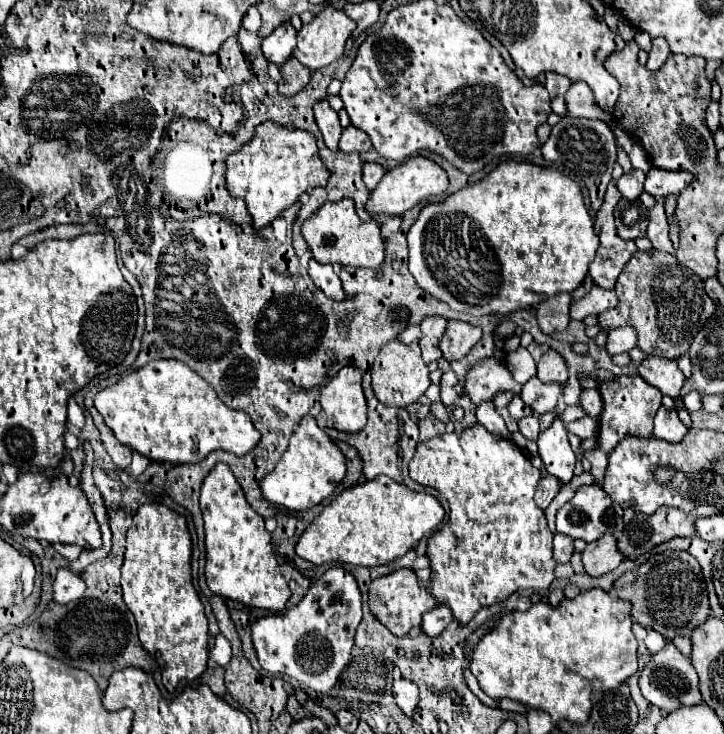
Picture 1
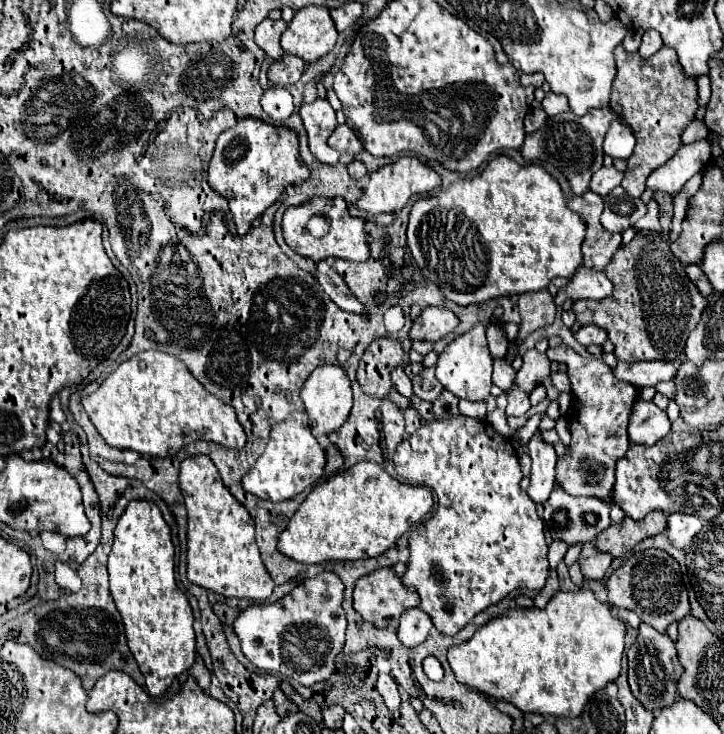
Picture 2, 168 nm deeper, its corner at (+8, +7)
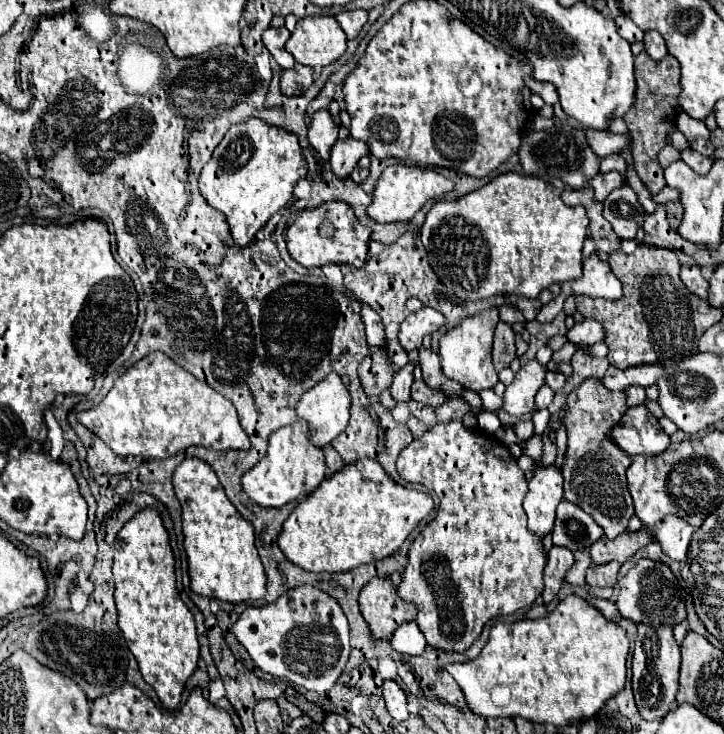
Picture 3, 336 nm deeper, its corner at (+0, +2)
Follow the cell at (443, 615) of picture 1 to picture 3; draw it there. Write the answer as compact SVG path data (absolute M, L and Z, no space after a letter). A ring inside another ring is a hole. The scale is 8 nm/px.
M404 622L402 626L398 626L398 630L392 634L390 638L390 646L400 652L400 654L408 654L408 656L420 656L426 648L426 638L420 634L418 626L414 622Z

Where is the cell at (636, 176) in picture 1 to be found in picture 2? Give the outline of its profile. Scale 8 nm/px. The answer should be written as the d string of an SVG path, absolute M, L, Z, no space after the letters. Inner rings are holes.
M602 167L600 171L594 173L594 177L592 177L592 181L590 181L590 189L596 191L598 195L606 197L614 187L620 185L622 177L624 177L624 171L618 171L616 167L610 167L610 169Z

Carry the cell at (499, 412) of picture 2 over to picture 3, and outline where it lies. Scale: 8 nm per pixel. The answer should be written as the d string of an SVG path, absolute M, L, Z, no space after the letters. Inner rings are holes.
M492 389L482 390L478 394L483 402L485 410L494 408L494 411L498 411L502 408L502 397L497 396Z

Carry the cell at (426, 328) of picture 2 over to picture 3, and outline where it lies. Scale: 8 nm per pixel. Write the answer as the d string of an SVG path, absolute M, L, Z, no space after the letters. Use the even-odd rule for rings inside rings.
M420 308L406 316L406 320L400 324L400 344L408 352L412 348L422 346L422 338L426 334L436 332L444 326L444 316L438 314L434 308Z

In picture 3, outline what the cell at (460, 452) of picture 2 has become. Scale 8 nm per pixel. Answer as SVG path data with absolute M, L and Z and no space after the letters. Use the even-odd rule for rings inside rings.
M448 422L448 424L436 424L432 428L428 428L424 432L424 436L420 440L414 440L410 446L406 446L400 456L398 456L398 474L408 480L408 482L416 482L416 484L422 484L426 488L430 488L432 492L436 492L436 496L440 498L440 508L438 508L438 514L432 522L428 522L424 526L424 530L416 536L416 540L412 542L410 546L410 552L408 552L408 564L402 572L402 582L396 586L398 590L398 596L404 600L404 602L412 602L418 610L416 614L416 624L418 628L422 630L422 634L426 636L426 642L434 648L440 648L440 650L446 650L446 652L464 652L470 648L470 644L480 636L484 624L494 618L494 616L504 616L504 614L514 614L516 610L520 608L526 608L534 602L534 598L538 594L542 594L544 590L544 582L542 582L542 570L546 566L546 556L542 552L542 540L534 538L526 526L526 512L522 508L522 500L526 496L526 490L528 490L528 482L526 482L526 476L524 472L518 468L516 460L512 458L512 454L508 452L508 448L500 442L500 440L492 440L494 436L482 432L480 428L466 428L462 422Z

